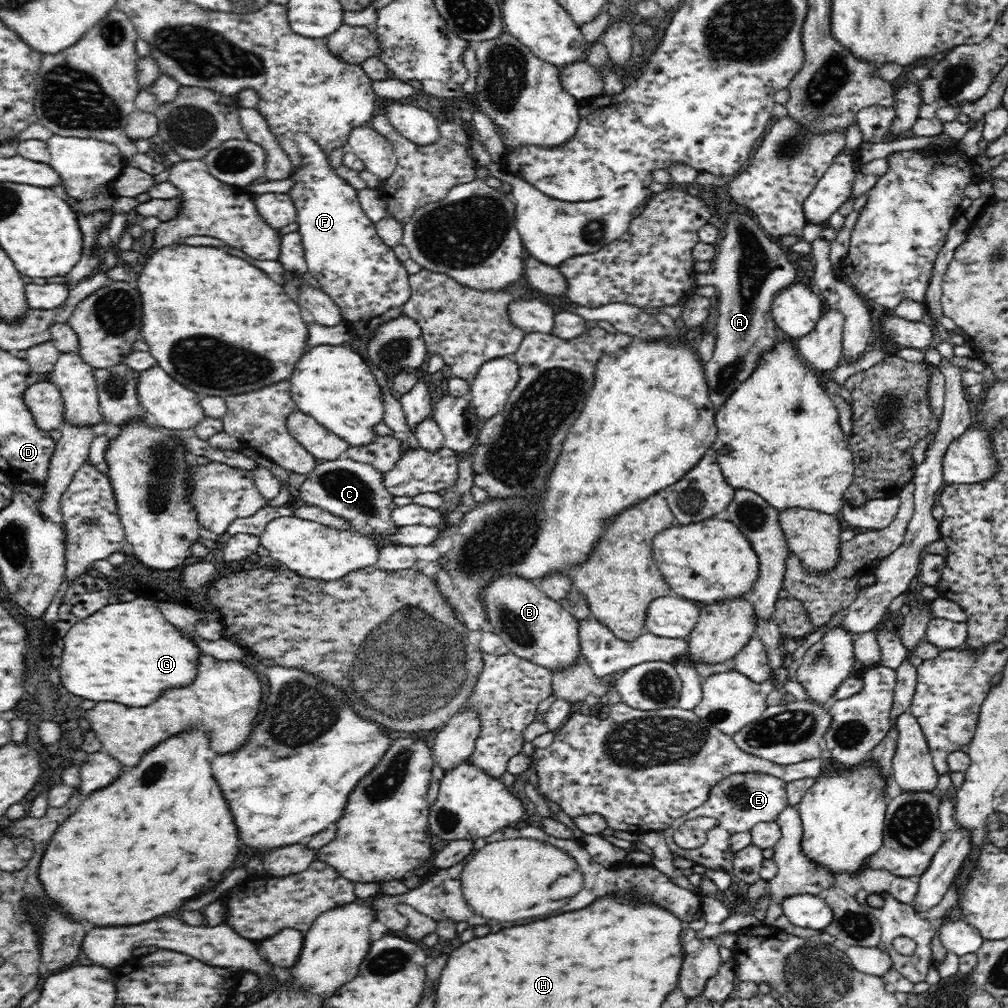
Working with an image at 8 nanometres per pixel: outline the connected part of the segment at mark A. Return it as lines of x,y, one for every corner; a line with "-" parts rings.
742,206
728,213
724,220
724,237
718,253
713,258
714,270
697,275
697,286
714,286
719,293
718,320
714,336
714,350
710,361
705,364
704,376
709,388
710,400
715,408
720,408
728,396
758,368
764,353
769,353
780,339
780,332
773,320
771,306
774,297
785,288
798,282
803,274
800,268
788,262
786,254
768,237
755,217

